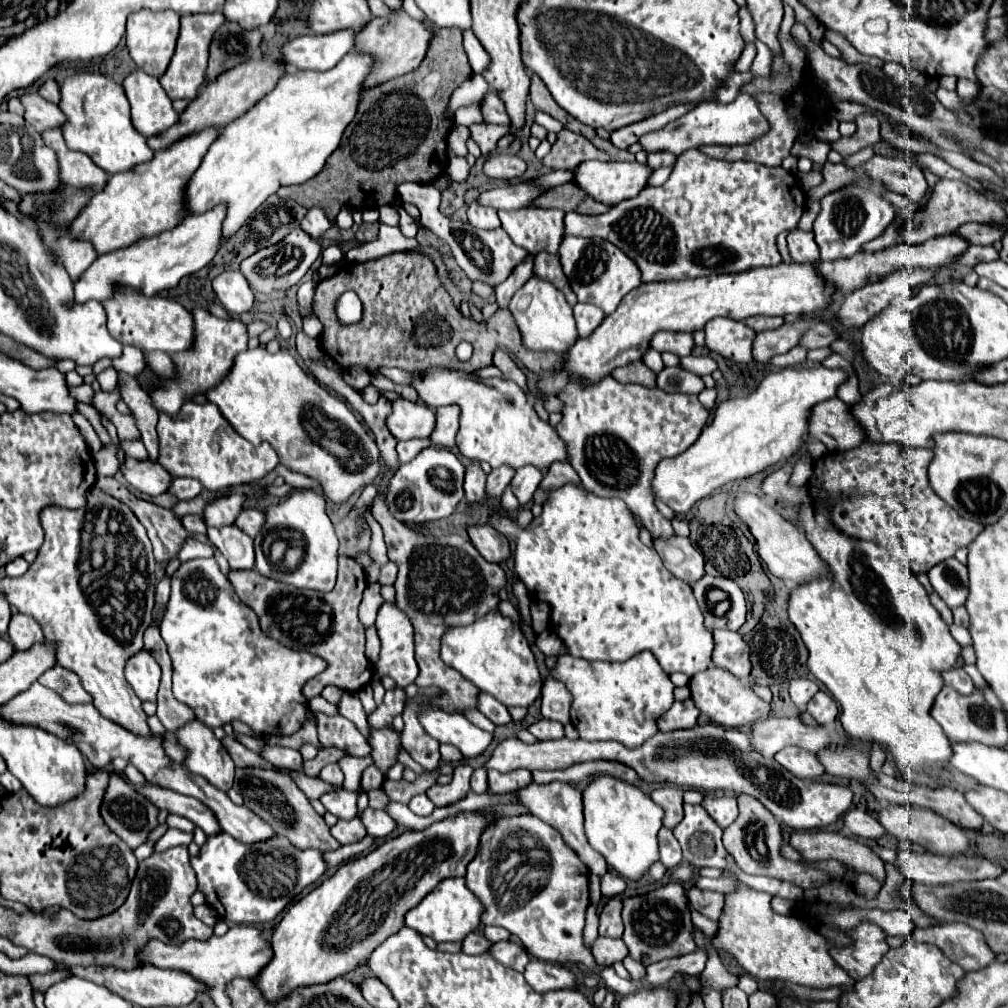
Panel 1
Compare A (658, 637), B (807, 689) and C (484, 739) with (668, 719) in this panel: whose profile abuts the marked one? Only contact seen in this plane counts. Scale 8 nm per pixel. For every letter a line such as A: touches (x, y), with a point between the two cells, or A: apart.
A: apart
B: apart
C: apart

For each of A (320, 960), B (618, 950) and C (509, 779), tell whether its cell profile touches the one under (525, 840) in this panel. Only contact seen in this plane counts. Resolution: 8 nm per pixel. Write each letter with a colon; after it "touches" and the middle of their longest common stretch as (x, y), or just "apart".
A: touches (477, 846)
B: touches (594, 959)
C: apart

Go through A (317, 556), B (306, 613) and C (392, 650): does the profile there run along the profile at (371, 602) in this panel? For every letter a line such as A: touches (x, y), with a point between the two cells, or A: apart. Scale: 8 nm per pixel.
A: apart
B: touches (358, 608)
C: touches (378, 612)

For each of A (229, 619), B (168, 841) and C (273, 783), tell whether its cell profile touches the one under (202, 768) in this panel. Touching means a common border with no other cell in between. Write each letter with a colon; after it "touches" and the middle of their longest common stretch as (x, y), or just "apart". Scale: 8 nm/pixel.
A: touches (204, 723)
B: apart
C: touches (233, 777)

